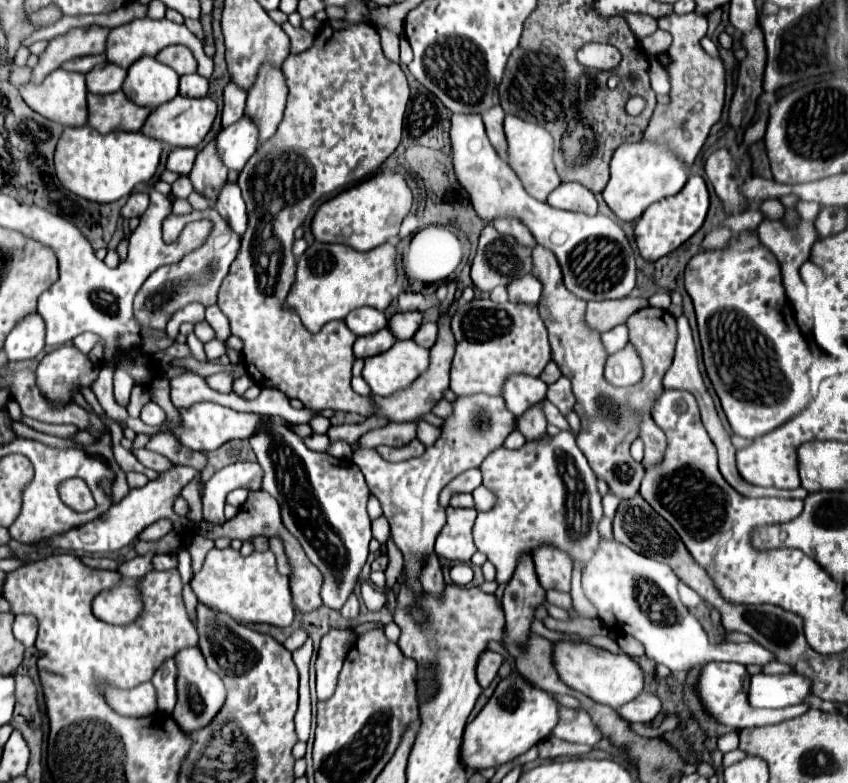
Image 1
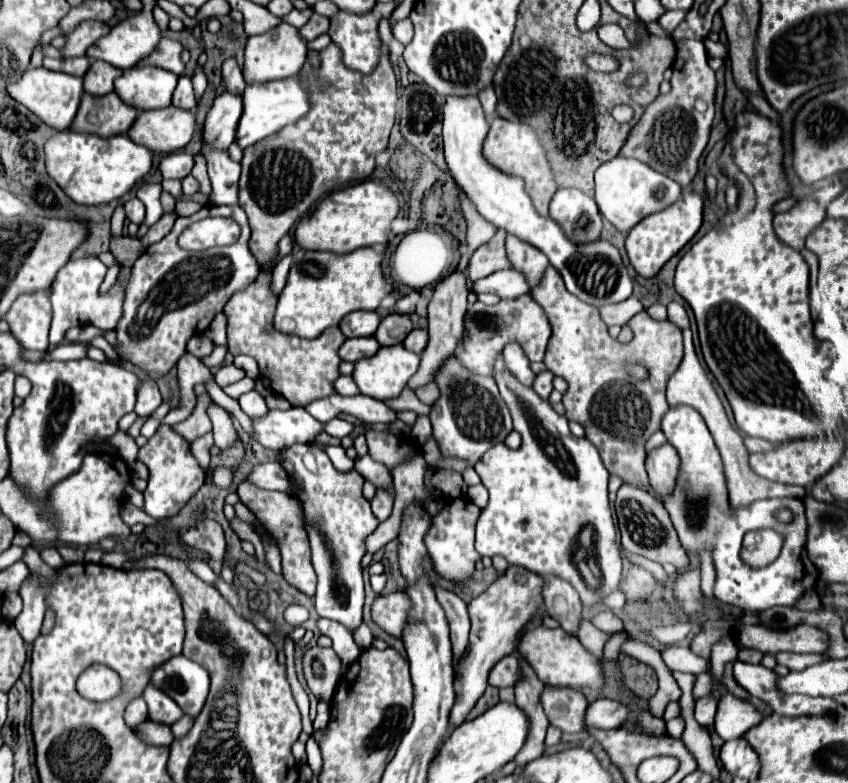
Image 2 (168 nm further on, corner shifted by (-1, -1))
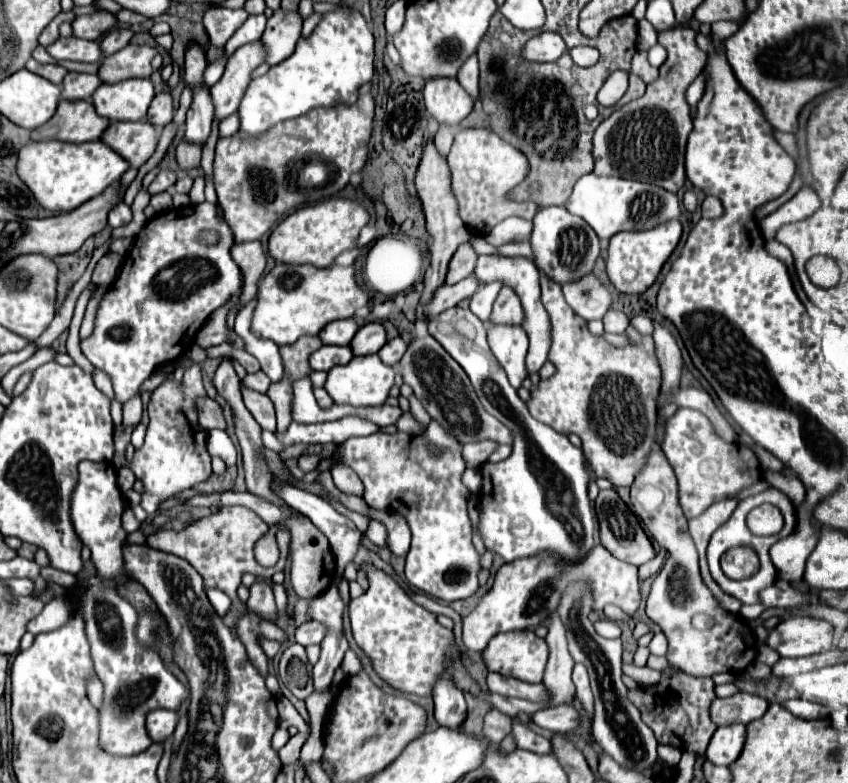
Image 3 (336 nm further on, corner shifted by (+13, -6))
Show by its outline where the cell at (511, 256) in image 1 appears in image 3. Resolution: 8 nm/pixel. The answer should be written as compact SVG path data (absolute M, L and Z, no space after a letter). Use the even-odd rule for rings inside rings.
M470 242L458 246L454 258L450 260L450 268L448 268L448 276L446 276L446 284L456 284L460 280L464 280L466 276L474 274L474 266L476 266L476 250L472 248Z

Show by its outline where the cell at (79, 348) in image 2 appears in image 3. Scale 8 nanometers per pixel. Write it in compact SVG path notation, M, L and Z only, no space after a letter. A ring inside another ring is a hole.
M202 202L202 204L196 204L196 206L180 206L180 208L172 208L172 210L174 210L174 212L162 212L162 214L158 214L158 216L154 216L154 218L140 230L140 234L136 236L134 248L132 248L130 254L126 254L126 258L124 258L124 264L122 264L122 268L120 268L118 278L112 282L110 290L106 292L104 300L100 302L100 310L98 310L98 314L96 314L96 316L98 316L98 324L96 324L96 328L94 328L92 336L86 338L86 340L82 340L82 354L92 362L92 366L102 368L102 370L108 372L108 376L112 378L112 384L114 384L114 400L120 402L120 404L126 404L130 398L134 398L134 396L140 394L142 382L154 374L154 370L158 368L158 364L166 364L170 358L176 360L176 358L180 358L182 354L186 354L188 340L196 338L196 334L198 334L198 330L202 328L202 324L206 322L206 318L208 318L216 308L224 306L224 304L238 292L238 288L240 288L240 268L238 268L238 264L232 260L232 254L230 254L232 244L234 244L234 234L232 234L232 230L230 230L230 226L218 216L216 206L210 204L210 202ZM200 230L218 230L222 238L220 238L220 242L218 242L216 246L200 246L200 244L194 240L194 238L196 238L196 232L200 232Z

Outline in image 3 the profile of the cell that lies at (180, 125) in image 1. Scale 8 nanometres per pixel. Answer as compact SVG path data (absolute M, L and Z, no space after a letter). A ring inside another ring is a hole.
M146 120L140 122L112 122L104 132L102 142L110 144L114 152L128 160L132 168L140 168L156 152L160 132Z

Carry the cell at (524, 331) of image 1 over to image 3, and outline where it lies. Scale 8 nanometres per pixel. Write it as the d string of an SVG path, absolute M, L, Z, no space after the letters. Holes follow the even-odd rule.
M502 288L492 314L488 318L488 324L504 324L504 326L522 326L524 324L524 308L520 306L518 296L510 288Z

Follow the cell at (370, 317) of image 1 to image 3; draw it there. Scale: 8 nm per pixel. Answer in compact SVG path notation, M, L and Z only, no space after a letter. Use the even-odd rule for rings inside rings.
M350 318L350 320L334 320L330 322L322 332L320 338L324 344L336 344L336 346L348 346L354 338L354 334L358 332L358 324Z

